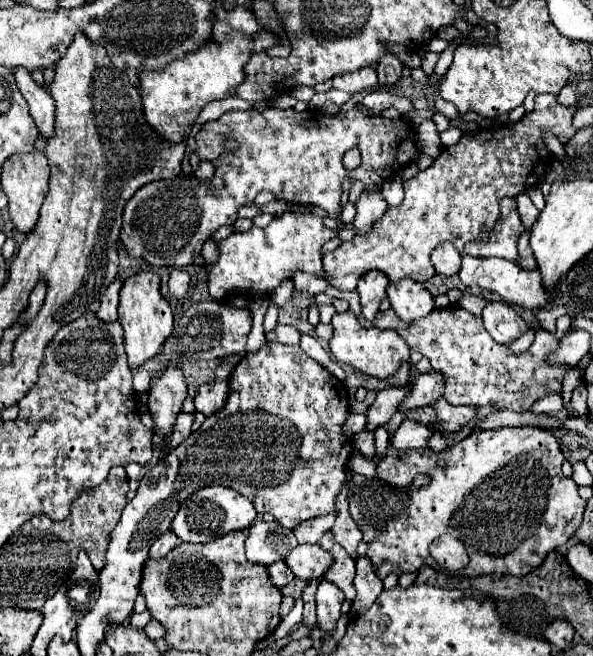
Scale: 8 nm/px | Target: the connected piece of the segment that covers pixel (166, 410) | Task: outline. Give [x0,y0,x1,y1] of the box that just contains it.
[148,369,186,439]

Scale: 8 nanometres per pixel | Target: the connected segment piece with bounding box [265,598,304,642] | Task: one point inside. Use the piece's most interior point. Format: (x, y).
(287, 622)

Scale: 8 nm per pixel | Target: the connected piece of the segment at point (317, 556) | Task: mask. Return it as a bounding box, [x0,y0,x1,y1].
[284,543,332,579]

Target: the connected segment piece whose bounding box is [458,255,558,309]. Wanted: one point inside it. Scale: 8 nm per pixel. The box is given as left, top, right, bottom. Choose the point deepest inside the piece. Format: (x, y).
(519, 287)

